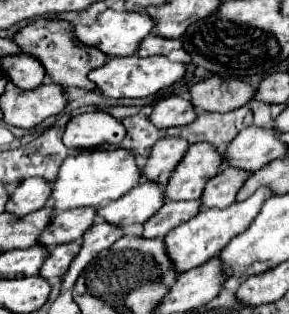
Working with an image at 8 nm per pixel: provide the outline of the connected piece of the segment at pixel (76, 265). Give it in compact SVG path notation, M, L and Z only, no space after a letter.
M104 220L96 222L82 238L82 250L80 254L76 256L76 260L72 260L72 268L68 268L68 272L64 274L64 280L62 280L62 290L70 288L76 278L80 276L80 272L84 270L84 266L96 258L102 250L108 250L118 238L124 236L124 230L116 224L108 224Z

